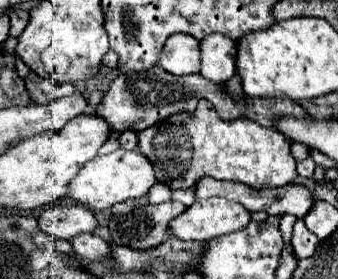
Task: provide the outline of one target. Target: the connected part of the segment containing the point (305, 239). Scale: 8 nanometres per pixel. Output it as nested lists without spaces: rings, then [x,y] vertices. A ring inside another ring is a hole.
[[[297,219],[295,229],[293,229],[293,251],[295,251],[295,255],[299,259],[305,259],[305,257],[313,255],[317,243],[319,243],[317,237],[313,237],[313,233],[309,233],[305,223],[301,219]]]

